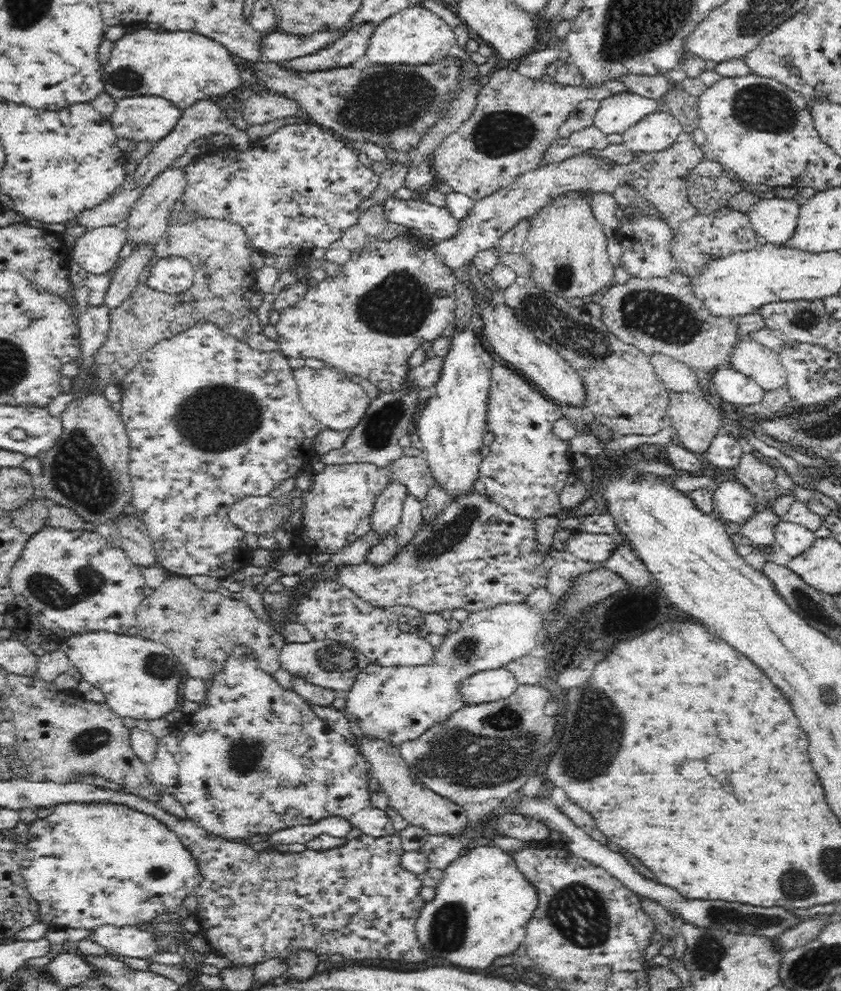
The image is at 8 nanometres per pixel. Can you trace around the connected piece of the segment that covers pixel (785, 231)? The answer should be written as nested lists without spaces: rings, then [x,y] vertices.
[[[758,199],[750,206],[747,215],[754,232],[776,245],[785,242],[794,232],[799,205],[790,199]]]

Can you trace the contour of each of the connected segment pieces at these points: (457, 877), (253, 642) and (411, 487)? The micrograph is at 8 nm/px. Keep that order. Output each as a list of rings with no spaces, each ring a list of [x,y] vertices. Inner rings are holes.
[[[492,844],[467,850],[445,869],[434,900],[422,908],[416,924],[418,938],[430,946],[432,954],[442,956],[464,968],[488,968],[494,958],[514,952],[524,936],[526,926],[539,905],[538,886],[526,878],[512,852]]]
[[[174,575],[168,576],[168,578],[164,579],[164,582],[155,588],[153,593],[145,596],[144,600],[140,603],[140,606],[136,609],[136,622],[135,627],[138,629],[137,636],[142,637],[148,640],[160,641],[162,644],[166,645],[168,648],[174,651],[176,658],[180,661],[181,666],[185,669],[189,677],[192,678],[201,678],[202,680],[211,679],[218,671],[220,671],[225,665],[226,660],[228,660],[229,655],[233,652],[235,647],[238,645],[243,646],[252,646],[256,652],[256,656],[260,656],[258,660],[262,660],[262,670],[264,673],[272,674],[272,670],[276,672],[279,667],[281,667],[280,654],[281,649],[285,645],[286,640],[282,636],[281,633],[276,633],[276,630],[267,622],[267,620],[262,620],[254,615],[252,609],[250,609],[250,605],[246,601],[233,599],[230,597],[224,597],[221,593],[217,591],[206,591],[202,590],[202,588],[198,588],[198,586],[194,585],[189,579],[189,577],[184,577],[182,575]]]
[[[402,455],[390,466],[392,480],[400,481],[409,490],[409,495],[422,502],[428,491],[435,486],[434,479],[431,477],[427,464],[422,456]]]

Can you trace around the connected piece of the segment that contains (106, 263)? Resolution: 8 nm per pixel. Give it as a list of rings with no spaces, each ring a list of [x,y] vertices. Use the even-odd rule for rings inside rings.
[[[122,225],[86,229],[70,246],[70,258],[88,273],[107,274],[127,240],[126,229]]]

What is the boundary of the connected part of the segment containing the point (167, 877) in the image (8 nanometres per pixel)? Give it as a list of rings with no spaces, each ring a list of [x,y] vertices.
[[[86,800],[86,802],[58,802],[52,808],[52,814],[46,818],[36,818],[28,826],[30,840],[26,843],[26,852],[22,861],[22,874],[28,882],[28,889],[32,897],[39,902],[40,920],[44,923],[53,924],[55,927],[65,926],[68,928],[86,928],[92,930],[102,925],[126,926],[128,924],[150,923],[155,927],[160,926],[160,922],[166,912],[175,911],[182,905],[185,897],[192,895],[196,884],[198,884],[198,867],[190,857],[190,851],[180,842],[180,839],[172,833],[162,822],[136,810],[133,806],[128,806],[125,802],[114,802],[113,800]]]

